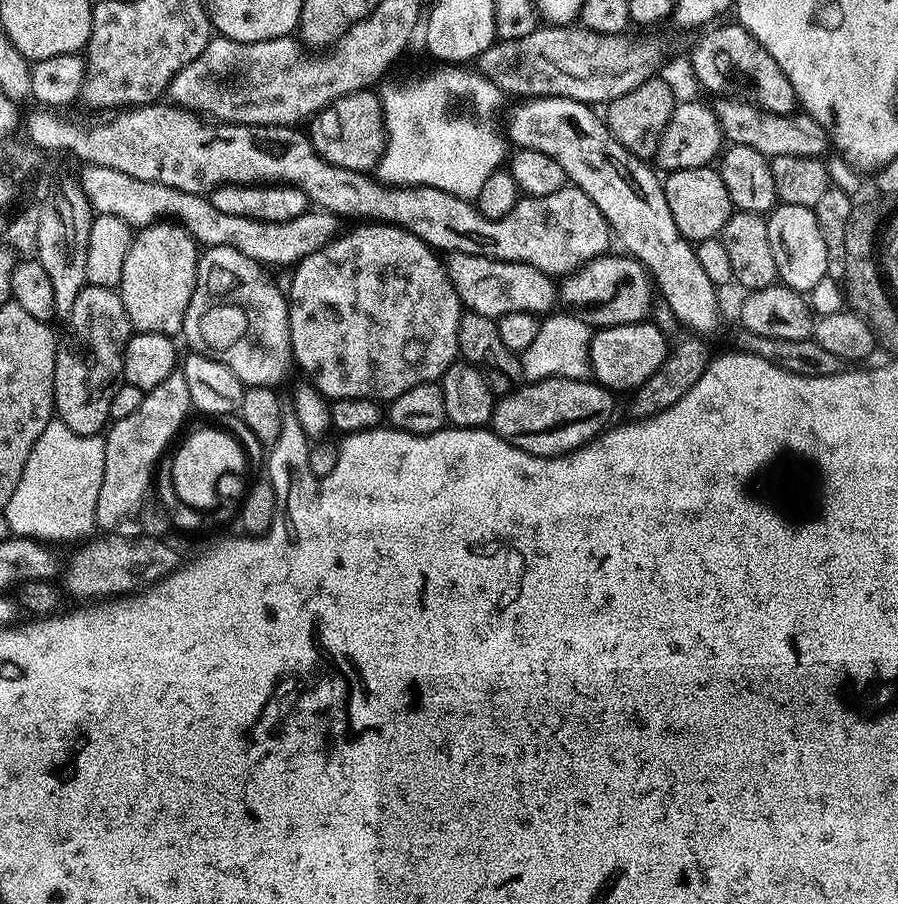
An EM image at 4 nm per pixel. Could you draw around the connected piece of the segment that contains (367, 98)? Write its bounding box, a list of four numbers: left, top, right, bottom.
[311,90,386,173]

